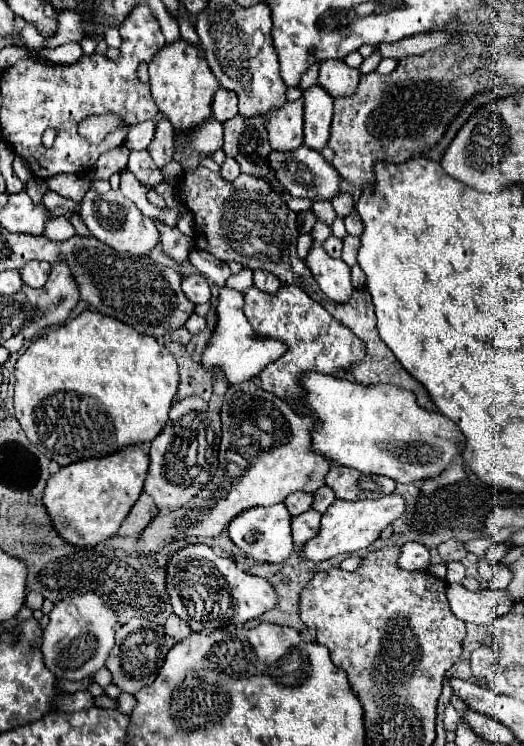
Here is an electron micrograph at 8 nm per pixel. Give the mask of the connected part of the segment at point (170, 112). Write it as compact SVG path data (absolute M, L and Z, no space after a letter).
M177 40L173 44L163 46L151 58L149 86L159 112L173 124L175 132L183 132L193 130L195 126L201 126L205 118L211 118L211 102L215 90L219 88L219 82L211 74L207 62L197 56L197 48L187 44L185 40Z

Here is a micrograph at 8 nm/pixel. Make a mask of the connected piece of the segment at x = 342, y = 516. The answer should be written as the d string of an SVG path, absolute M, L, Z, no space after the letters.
M395 494L383 496L379 500L367 500L367 502L335 500L321 516L319 534L311 538L311 542L307 542L299 554L309 562L323 562L337 554L349 554L349 552L357 552L359 548L367 548L379 538L381 530L389 526L393 520L397 520L403 512L405 512L405 502Z

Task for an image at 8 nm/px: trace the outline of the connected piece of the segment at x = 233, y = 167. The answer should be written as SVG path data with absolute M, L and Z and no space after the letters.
M227 158L227 160L221 164L221 176L223 176L225 180L235 180L239 174L241 174L239 164L237 164L233 158Z

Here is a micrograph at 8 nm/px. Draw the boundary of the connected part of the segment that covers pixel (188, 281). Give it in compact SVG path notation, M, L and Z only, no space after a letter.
M201 274L185 276L185 278L181 280L181 290L183 290L183 294L185 294L193 304L203 304L203 302L209 302L209 300L211 300L209 284L207 284L205 276L201 276Z

